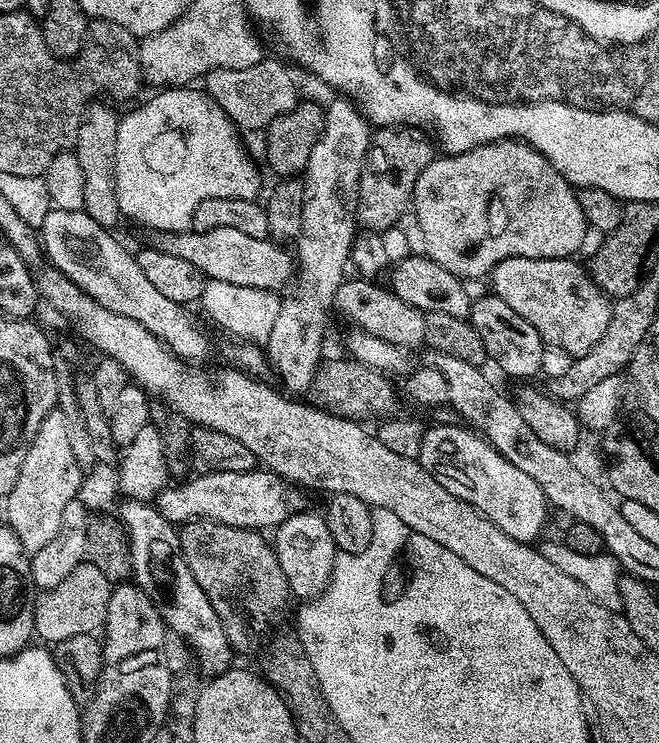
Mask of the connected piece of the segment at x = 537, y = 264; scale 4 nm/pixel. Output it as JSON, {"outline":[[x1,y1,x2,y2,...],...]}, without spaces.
{"outline":[[506,258,506,262,494,266,490,274,491,291,502,298,502,302,507,302,516,313,522,314,522,318,526,318,526,322,530,322,530,326,538,330,545,345,561,348,573,358,586,354,586,350,590,350,590,346,594,346,594,342,598,342,598,338,606,334,613,306,609,296,592,280,587,267,578,261,576,258]]}

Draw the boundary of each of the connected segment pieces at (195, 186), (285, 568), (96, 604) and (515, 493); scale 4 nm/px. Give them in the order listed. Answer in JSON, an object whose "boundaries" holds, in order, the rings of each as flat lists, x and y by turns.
{"boundaries":[[[181,86,152,95,156,96,145,99,140,105,144,109,144,120,148,120,148,128,160,132,160,204,152,204,148,216,136,216,133,225,153,228,156,234,186,232,192,227,194,210,207,195,250,200,260,196,260,172,240,142,239,129,206,91,198,90,196,86]],[[294,512,275,529,272,545,282,572,286,574,288,591,300,602,315,600,324,595,336,565,338,549,330,534,327,519,320,513]],[[89,562,80,563,58,586,45,591,37,599,34,614,35,635,39,639,41,636,45,645,55,646,78,635,99,633,105,627,113,587,113,581,108,580,98,570,98,566]],[[436,424,425,427,421,452,418,457,420,465,426,469,450,494,462,498,474,506,498,530,510,534,523,544,532,544,544,532,544,523,548,520,550,505,543,490,525,471,508,462,493,448,480,432,468,426,456,424]]]}

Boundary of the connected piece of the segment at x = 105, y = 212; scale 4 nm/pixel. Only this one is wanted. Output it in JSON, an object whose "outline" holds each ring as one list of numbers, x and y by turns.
{"outline":[[96,102,87,110,76,135,74,151,82,165,82,174,86,177,86,202,84,212,94,218,99,226,107,230,115,229,115,224,122,220,118,202,118,190,115,189,115,143,121,117,115,115,106,105]]}

